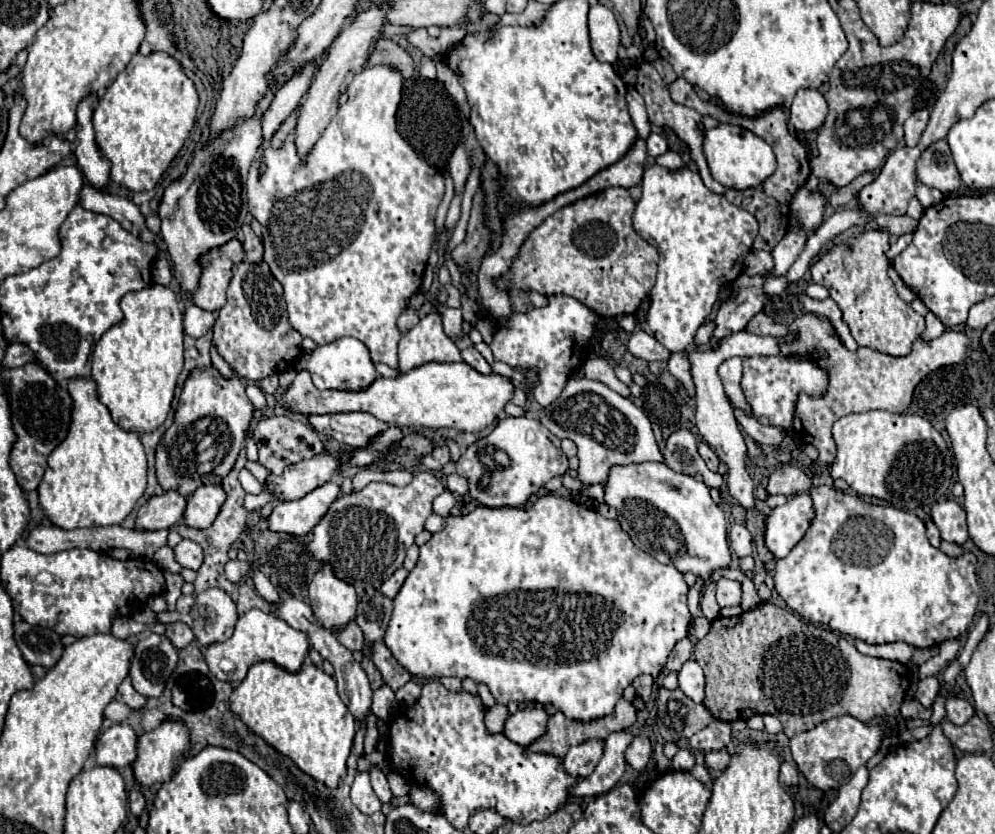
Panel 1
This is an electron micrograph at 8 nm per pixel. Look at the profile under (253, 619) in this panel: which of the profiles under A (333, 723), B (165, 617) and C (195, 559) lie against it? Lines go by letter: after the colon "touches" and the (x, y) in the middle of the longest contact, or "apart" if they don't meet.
A: touches (276, 666)
B: touches (227, 638)
C: apart

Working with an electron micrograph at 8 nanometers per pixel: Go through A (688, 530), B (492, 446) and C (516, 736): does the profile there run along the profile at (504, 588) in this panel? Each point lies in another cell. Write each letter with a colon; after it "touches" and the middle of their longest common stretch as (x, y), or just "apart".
A: touches (644, 550)
B: touches (509, 506)
C: touches (535, 704)

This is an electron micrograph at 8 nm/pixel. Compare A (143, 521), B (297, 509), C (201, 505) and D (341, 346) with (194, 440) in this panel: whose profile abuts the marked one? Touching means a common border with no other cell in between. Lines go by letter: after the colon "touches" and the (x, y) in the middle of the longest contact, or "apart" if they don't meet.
A: touches (178, 492)
B: apart
C: touches (203, 484)
D: apart

